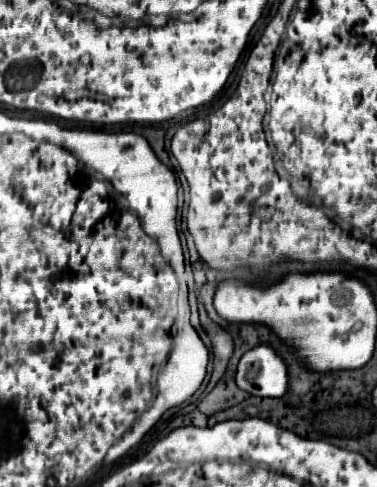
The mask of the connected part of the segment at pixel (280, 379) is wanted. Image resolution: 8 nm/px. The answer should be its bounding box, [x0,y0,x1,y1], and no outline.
[235,345,287,397]

